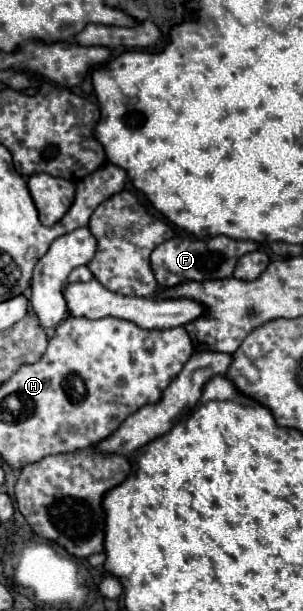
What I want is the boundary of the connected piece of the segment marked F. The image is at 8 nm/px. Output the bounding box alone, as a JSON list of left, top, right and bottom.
[150,235,258,287]

